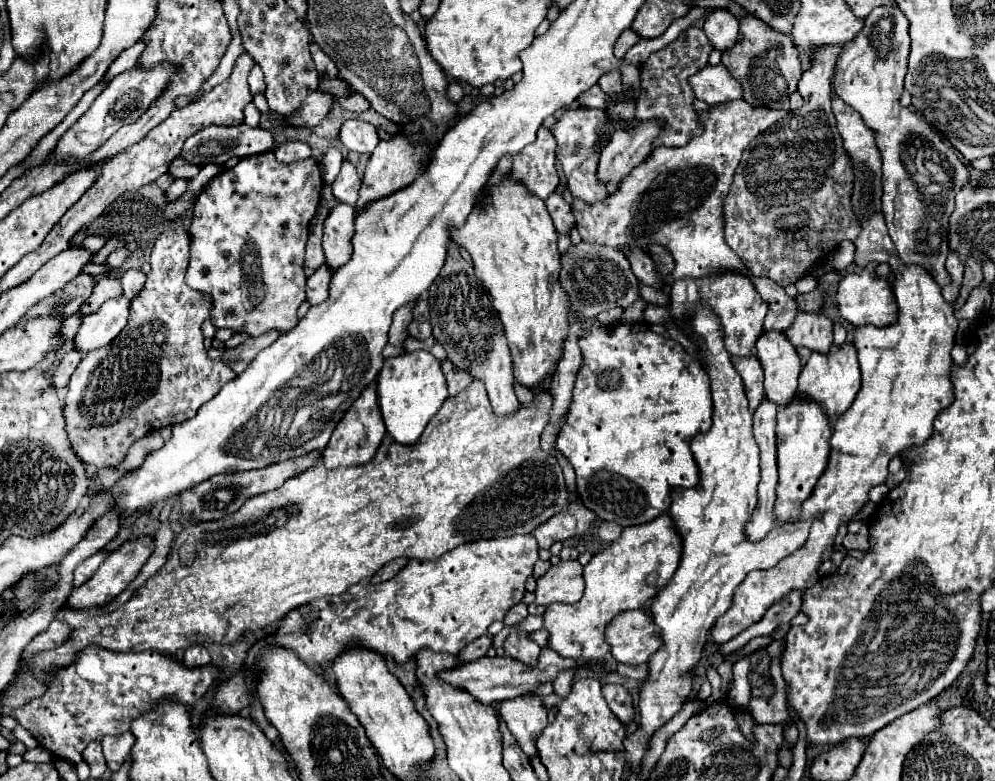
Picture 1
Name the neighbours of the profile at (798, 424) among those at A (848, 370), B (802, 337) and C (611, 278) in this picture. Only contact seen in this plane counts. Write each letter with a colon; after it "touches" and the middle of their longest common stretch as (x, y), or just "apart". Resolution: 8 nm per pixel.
A: touches (817, 405)
B: apart
C: apart

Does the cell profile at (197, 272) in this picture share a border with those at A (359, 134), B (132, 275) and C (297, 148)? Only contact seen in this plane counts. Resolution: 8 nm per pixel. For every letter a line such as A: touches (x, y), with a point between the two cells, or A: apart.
A: apart
B: apart
C: touches (289, 162)

